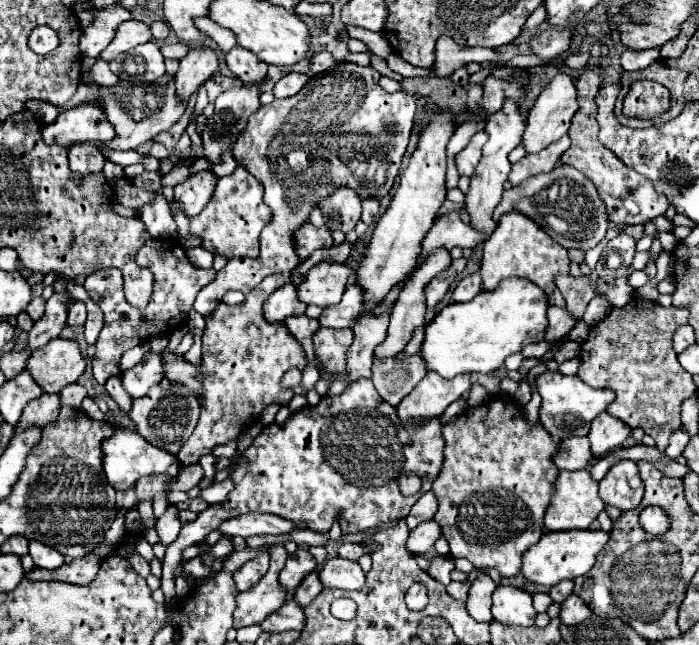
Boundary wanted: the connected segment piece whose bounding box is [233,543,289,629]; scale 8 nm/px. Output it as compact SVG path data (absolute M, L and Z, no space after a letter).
M283 543L269 547L271 565L261 581L237 595L237 609L233 613L233 627L241 629L247 625L261 623L267 615L275 613L287 599L287 591L279 587L279 571L285 567L287 549Z

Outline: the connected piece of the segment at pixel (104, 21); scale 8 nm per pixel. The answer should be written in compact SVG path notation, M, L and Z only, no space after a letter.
M109 5L95 13L95 19L83 29L81 53L89 57L99 57L99 53L113 41L119 23L133 19L131 13L121 5Z

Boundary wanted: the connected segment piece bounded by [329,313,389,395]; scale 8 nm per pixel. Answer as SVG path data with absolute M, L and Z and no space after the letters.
M387 313L381 317L375 315L363 315L359 323L355 325L355 341L347 351L347 379L339 379L331 384L329 395L343 393L347 384L361 379L361 377L371 377L371 361L373 361L373 351L375 347L385 339L387 335L387 325L389 317Z

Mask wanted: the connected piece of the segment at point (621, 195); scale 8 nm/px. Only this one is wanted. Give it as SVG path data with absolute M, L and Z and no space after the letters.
M585 69L579 79L577 79L577 91L579 91L579 111L573 117L571 129L569 129L569 137L571 137L571 147L563 153L561 163L571 165L579 171L583 171L599 189L599 195L603 199L603 203L607 205L609 211L609 219L611 223L625 223L625 225L645 225L647 221L653 221L655 217L663 215L669 207L667 197L659 195L653 187L653 183L639 175L637 171L625 167L619 159L615 159L615 155L603 147L603 143L599 143L599 125L597 125L597 107L595 107L595 95L601 87L601 77L597 73L597 69Z

